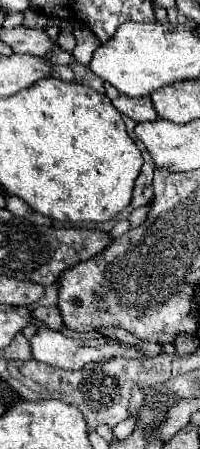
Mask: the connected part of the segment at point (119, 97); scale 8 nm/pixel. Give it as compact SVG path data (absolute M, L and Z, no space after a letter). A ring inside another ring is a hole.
M105 84L105 94L109 96L111 104L123 114L129 116L135 122L151 122L157 118L155 108L151 104L149 96L141 96L141 98L127 98L125 94L119 94L119 90L115 90L111 84Z

